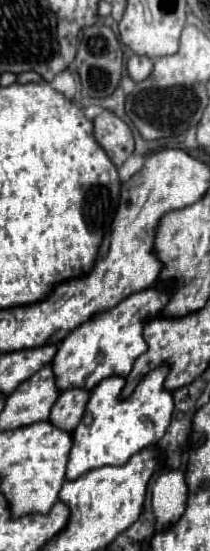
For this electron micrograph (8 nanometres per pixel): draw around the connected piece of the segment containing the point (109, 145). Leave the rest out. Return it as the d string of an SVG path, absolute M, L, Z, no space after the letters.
M103 111L93 119L95 139L109 155L109 159L119 167L133 153L133 135L131 129L111 111Z

